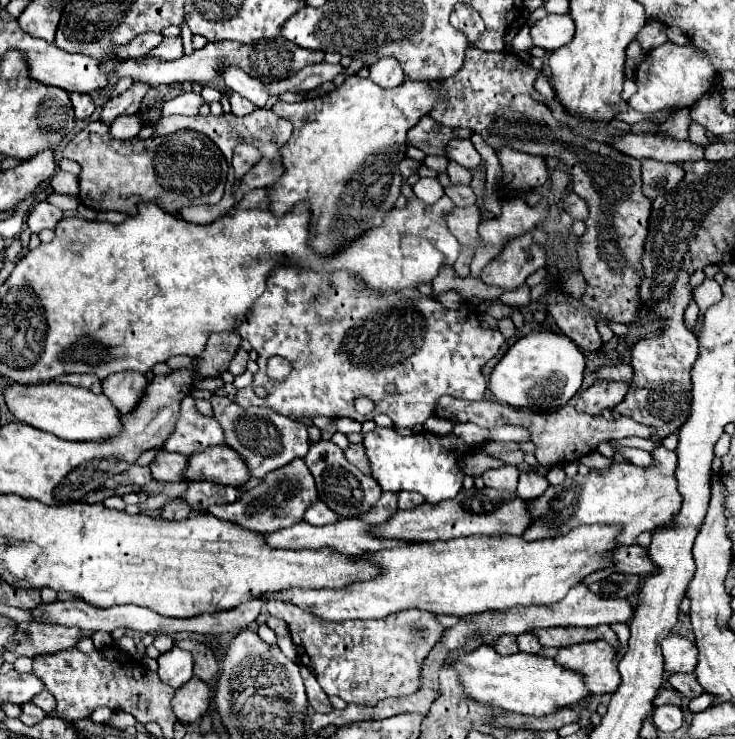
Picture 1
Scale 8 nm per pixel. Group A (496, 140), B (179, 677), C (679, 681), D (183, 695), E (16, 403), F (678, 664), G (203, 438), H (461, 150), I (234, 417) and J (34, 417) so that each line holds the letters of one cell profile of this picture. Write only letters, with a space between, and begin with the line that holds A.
A
B
C
D
E J
F
G
H
I

